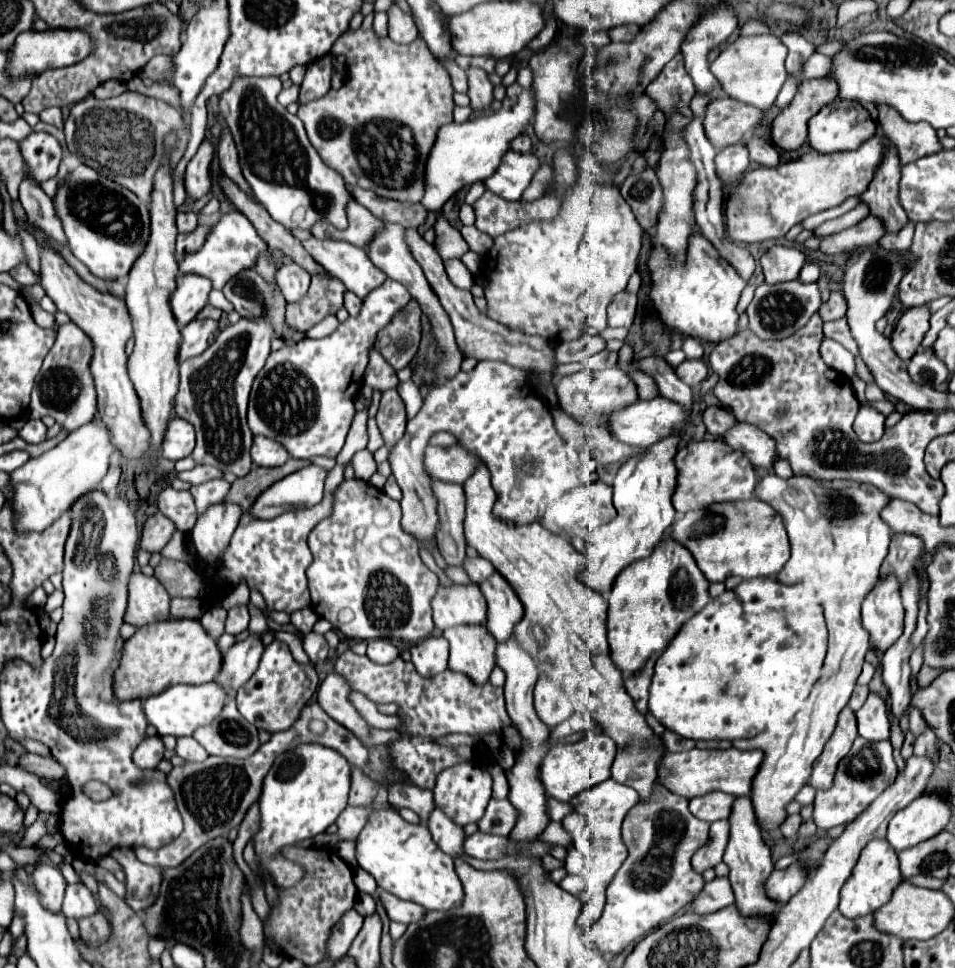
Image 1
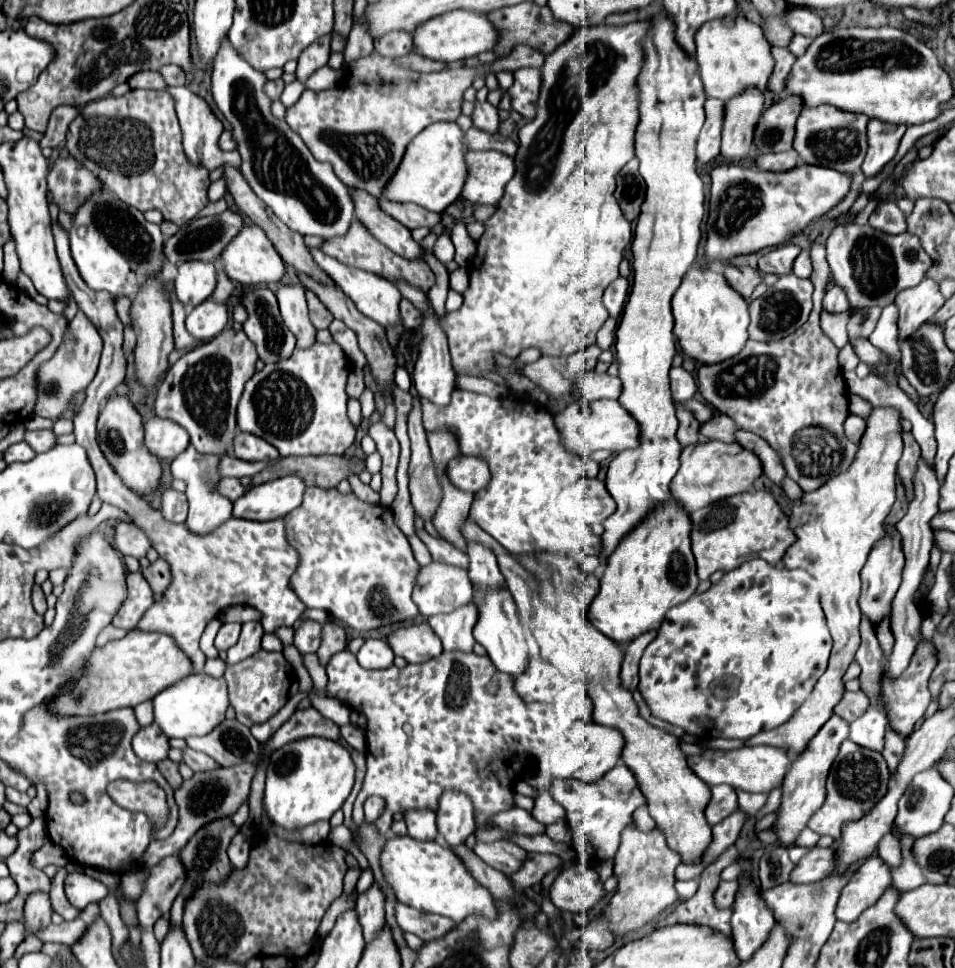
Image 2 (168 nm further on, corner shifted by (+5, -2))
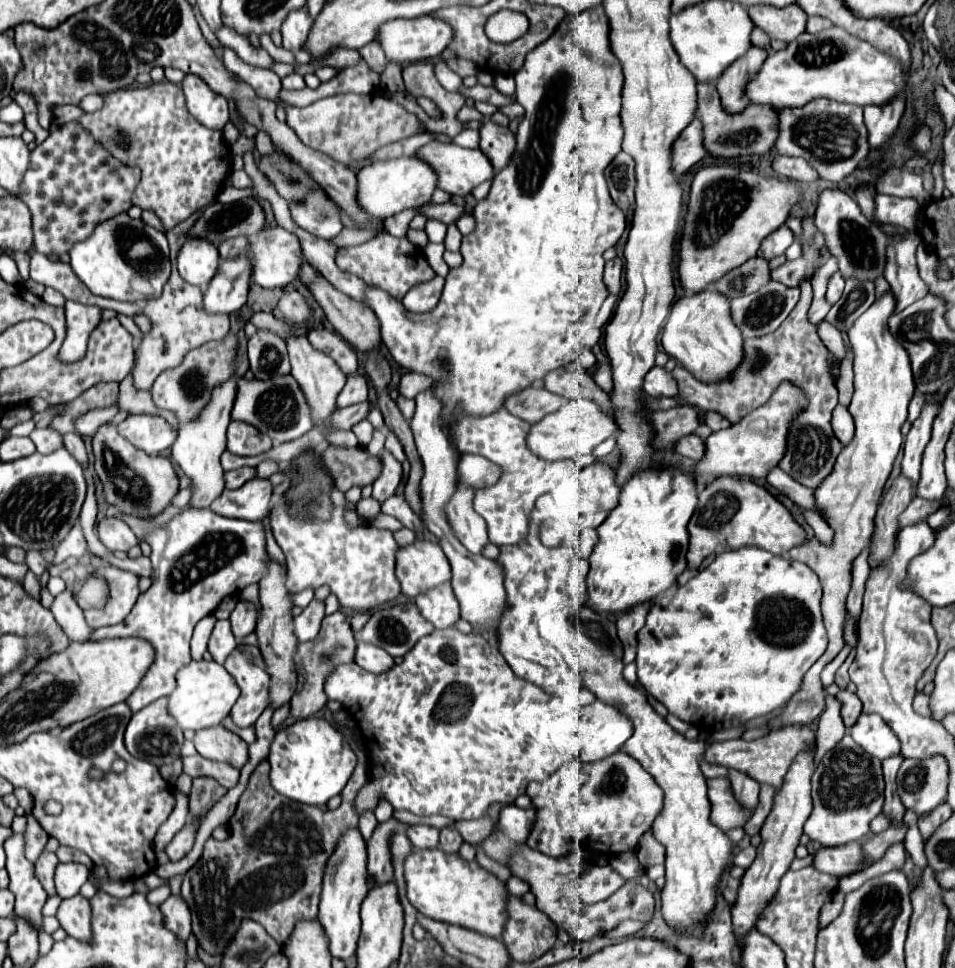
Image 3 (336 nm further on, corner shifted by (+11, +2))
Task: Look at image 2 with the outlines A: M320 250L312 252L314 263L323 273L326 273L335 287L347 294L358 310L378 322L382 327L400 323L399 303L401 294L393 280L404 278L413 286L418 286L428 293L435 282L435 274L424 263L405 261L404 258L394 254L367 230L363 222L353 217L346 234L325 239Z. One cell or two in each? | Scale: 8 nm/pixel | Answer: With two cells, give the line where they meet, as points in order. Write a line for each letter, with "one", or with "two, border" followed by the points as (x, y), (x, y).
A: two, border (320, 250), (347, 265), (372, 271), (392, 281)

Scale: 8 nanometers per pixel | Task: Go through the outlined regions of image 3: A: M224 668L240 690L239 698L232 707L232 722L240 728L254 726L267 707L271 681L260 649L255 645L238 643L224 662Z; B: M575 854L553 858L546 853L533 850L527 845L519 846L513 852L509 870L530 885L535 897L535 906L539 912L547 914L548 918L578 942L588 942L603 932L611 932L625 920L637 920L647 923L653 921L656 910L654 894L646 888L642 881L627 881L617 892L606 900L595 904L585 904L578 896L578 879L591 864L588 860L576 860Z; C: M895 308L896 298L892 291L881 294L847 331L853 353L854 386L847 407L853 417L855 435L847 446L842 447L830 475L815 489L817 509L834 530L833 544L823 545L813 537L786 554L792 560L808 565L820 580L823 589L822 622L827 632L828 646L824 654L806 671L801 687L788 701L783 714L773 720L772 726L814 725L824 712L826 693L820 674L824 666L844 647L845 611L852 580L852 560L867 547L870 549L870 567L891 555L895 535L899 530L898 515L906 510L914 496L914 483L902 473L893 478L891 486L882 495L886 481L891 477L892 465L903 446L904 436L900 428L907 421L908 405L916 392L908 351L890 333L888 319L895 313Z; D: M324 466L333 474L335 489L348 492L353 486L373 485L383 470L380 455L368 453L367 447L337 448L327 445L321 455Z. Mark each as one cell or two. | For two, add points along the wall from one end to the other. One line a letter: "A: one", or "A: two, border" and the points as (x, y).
A: one
B: one
C: two, border (883, 496), (877, 505), (874, 517), (874, 530), (869, 547)
D: one

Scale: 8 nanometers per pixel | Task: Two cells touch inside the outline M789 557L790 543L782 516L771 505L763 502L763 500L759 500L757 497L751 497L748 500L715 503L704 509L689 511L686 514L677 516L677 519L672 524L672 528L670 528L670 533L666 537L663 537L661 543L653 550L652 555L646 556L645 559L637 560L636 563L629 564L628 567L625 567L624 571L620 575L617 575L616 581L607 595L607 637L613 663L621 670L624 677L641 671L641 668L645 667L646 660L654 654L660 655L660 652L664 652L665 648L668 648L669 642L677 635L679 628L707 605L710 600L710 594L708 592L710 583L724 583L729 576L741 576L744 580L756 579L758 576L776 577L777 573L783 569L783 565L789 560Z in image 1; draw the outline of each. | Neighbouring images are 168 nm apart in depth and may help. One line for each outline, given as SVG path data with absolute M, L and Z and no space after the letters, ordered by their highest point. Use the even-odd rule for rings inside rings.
M757 497L715 503L704 509L679 515L668 536L690 550L709 583L724 583L729 576L741 576L744 580L756 579L758 576L776 577L790 557L790 543L782 516Z
M668 535L652 555L617 575L607 595L607 637L611 659L624 677L641 671L649 657L668 648L679 628L709 602L709 586L690 550Z

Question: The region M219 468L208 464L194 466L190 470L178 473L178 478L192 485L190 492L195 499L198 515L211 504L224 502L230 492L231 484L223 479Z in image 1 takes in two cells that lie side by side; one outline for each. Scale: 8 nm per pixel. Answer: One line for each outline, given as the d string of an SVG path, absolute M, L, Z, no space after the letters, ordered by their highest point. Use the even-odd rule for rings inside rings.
M200 464L194 466L190 470L178 473L178 478L191 485L204 484L213 479L223 479L224 473L219 468L214 468L208 464Z
M213 479L204 484L192 485L190 492L195 499L198 515L211 504L224 502L230 492L231 484L224 479Z

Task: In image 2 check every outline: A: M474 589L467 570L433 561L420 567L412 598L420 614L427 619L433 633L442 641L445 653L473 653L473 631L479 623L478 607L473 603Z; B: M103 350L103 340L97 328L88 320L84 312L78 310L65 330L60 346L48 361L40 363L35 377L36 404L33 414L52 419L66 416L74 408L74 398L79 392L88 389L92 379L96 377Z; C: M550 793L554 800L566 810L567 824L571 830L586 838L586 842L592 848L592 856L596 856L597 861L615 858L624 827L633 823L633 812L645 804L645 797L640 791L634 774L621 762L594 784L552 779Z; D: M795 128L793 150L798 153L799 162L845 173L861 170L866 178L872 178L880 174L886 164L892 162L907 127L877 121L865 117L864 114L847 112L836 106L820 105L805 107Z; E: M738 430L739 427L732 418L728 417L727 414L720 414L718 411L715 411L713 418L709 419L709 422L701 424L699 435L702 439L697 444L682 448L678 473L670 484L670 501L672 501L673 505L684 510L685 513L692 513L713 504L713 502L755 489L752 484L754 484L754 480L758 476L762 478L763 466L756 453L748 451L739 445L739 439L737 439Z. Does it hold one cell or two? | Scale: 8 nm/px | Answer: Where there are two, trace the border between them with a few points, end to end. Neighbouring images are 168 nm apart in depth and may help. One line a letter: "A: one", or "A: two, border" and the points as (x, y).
A: two, border (472, 603), (462, 605), (448, 613), (439, 613), (427, 619)
B: one
C: one
D: two, border (870, 118), (866, 125), (866, 152), (860, 169)
E: two, border (701, 439), (720, 441), (738, 443)

